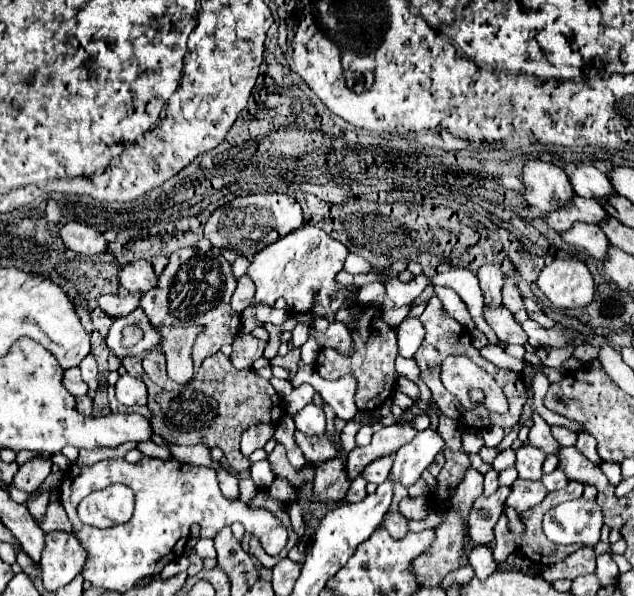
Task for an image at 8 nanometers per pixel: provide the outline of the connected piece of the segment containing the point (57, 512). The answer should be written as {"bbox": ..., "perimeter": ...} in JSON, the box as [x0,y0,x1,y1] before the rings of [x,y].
{"bbox":[38,502,76,534],"perimeter":[[[50,502],[48,504],[48,510],[44,514],[44,518],[38,522],[38,526],[48,534],[48,532],[70,532],[70,534],[76,534],[62,504],[60,502]]]}

